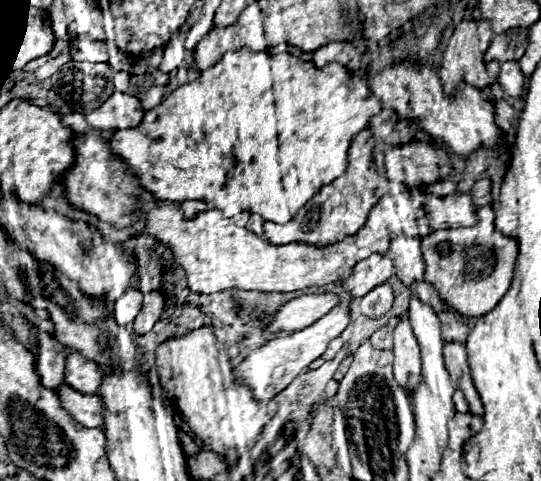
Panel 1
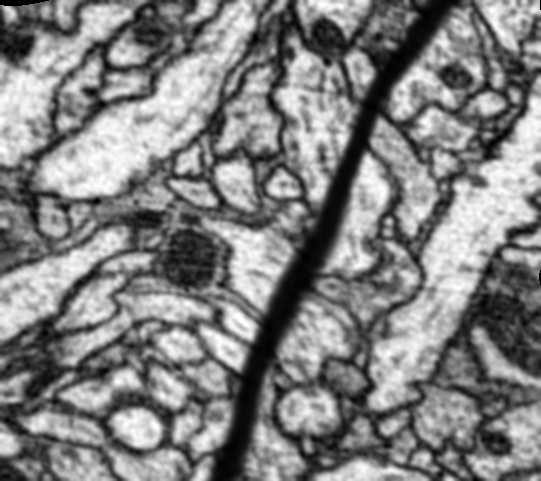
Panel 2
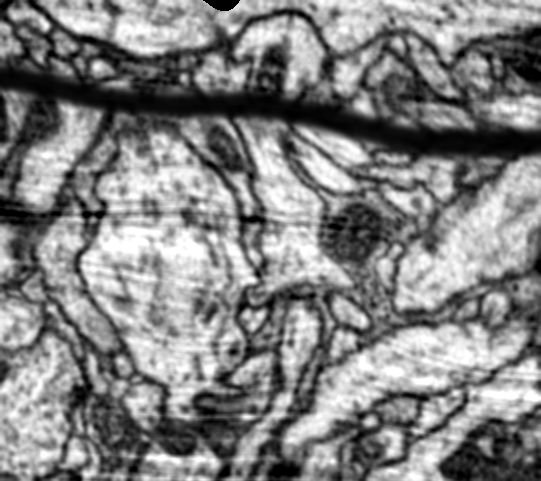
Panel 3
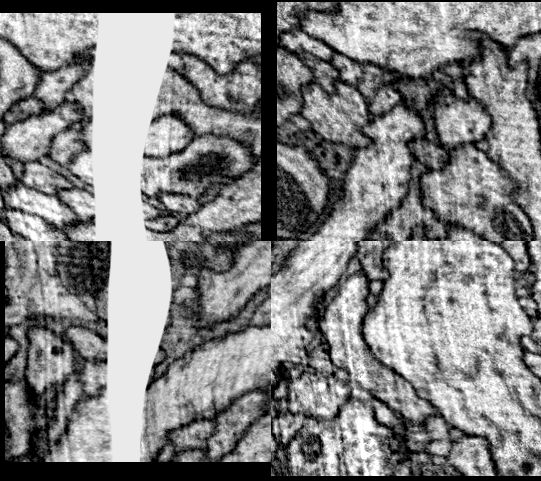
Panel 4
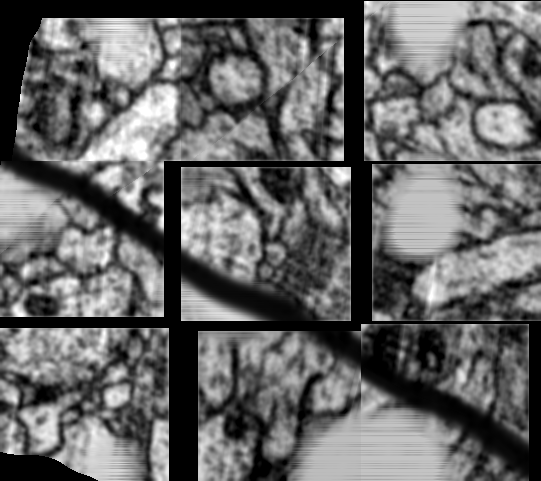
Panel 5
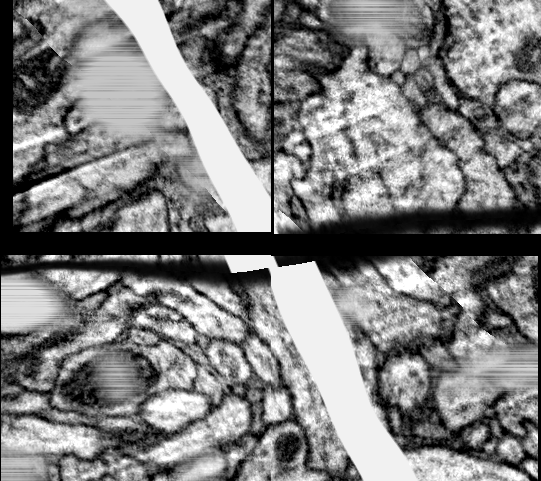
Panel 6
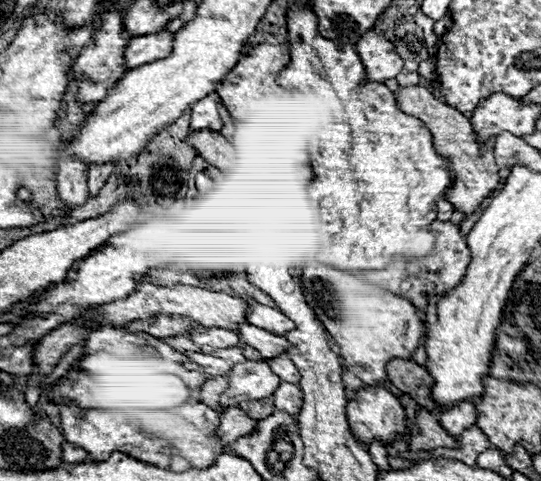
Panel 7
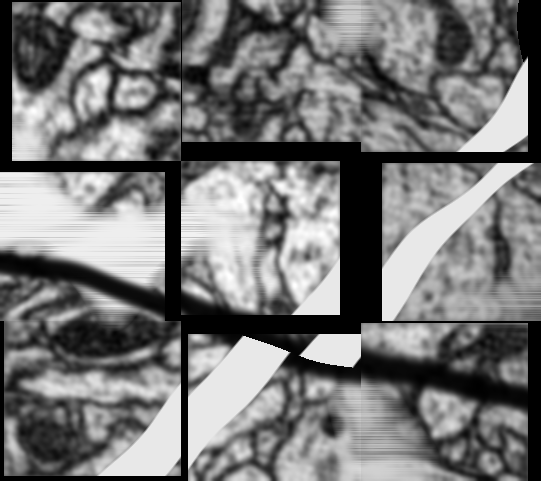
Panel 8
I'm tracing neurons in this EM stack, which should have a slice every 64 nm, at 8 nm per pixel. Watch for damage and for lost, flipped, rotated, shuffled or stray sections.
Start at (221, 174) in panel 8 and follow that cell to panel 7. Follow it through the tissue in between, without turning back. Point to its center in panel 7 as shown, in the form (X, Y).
(331, 447)

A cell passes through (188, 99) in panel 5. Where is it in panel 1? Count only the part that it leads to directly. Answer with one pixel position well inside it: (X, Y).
(404, 131)

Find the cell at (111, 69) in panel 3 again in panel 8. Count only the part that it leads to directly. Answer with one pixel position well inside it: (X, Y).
(455, 452)

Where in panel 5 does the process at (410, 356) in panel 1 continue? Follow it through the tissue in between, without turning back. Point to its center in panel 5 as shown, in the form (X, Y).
(507, 123)

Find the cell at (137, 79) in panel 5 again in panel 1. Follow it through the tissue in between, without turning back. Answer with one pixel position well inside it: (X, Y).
(464, 59)

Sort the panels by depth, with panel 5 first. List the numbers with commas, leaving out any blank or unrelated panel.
5, 7, 2, 4, 3, 6, 8, 1

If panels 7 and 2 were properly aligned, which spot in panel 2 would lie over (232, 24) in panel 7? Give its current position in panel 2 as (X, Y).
(222, 54)

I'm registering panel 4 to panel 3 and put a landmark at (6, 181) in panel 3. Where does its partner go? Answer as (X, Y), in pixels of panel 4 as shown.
(290, 252)

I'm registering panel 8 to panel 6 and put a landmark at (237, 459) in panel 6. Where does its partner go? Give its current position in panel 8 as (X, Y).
(272, 442)

